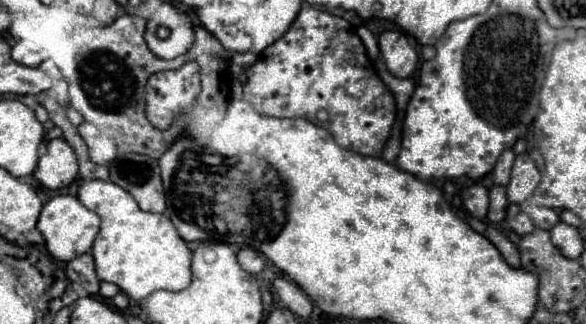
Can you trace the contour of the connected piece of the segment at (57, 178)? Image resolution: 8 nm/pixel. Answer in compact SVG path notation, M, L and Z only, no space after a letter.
M56 138L48 142L48 150L40 156L34 176L42 186L50 190L70 186L70 182L78 176L78 162L74 150L68 146L66 140Z

